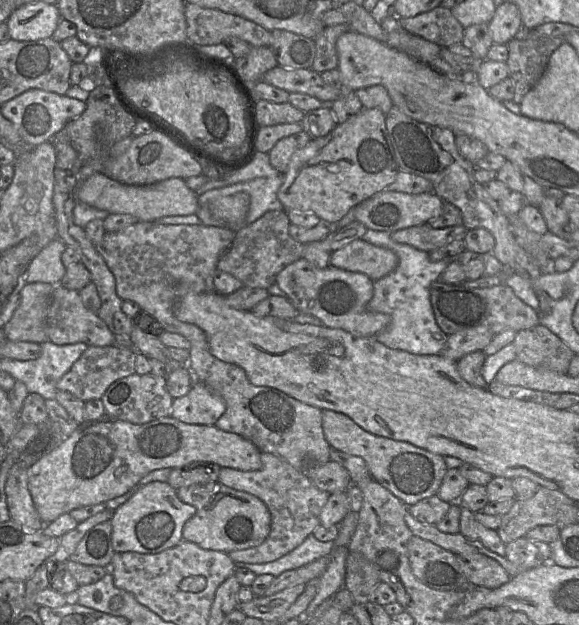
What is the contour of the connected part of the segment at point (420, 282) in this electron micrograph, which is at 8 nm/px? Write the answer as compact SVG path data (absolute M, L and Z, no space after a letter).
M368 229L361 237L373 245L388 248L398 257L396 269L387 276L374 281L374 293L367 304L367 309L373 312L385 313L390 316L390 324L374 338L391 349L399 349L417 355L436 355L441 352L447 342L448 335L438 326L430 301L431 284L440 279L441 274L453 259L431 261L429 253L410 245L398 243L391 238L391 233Z

